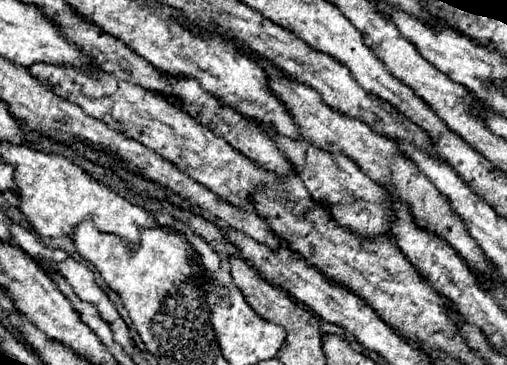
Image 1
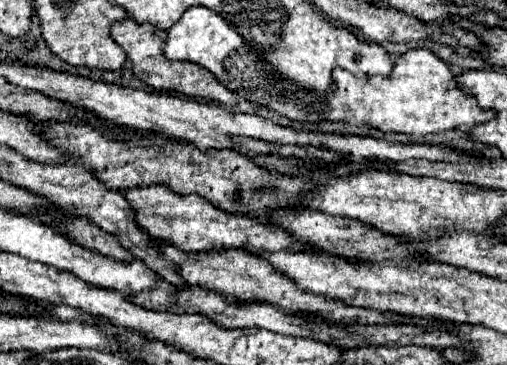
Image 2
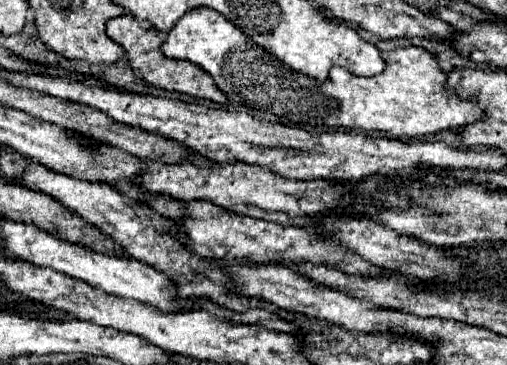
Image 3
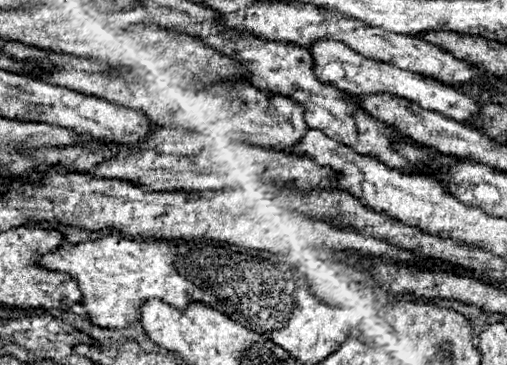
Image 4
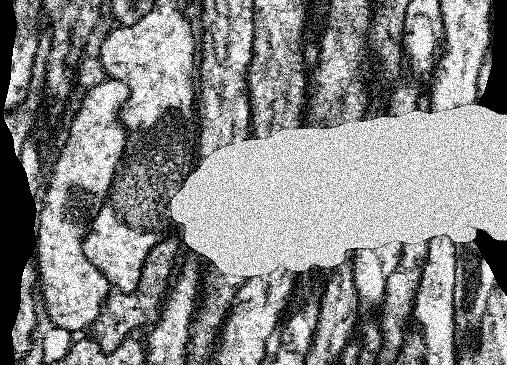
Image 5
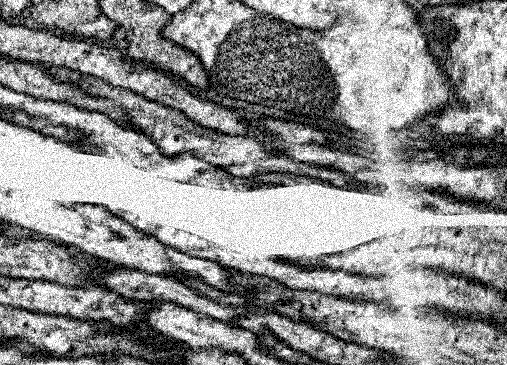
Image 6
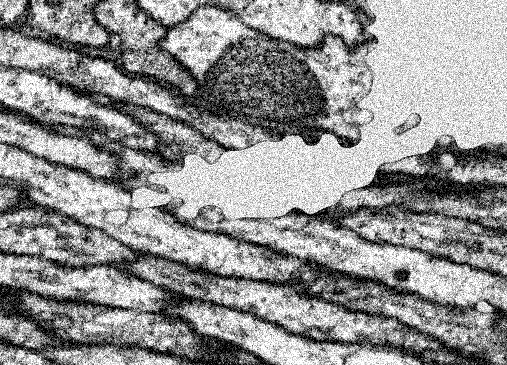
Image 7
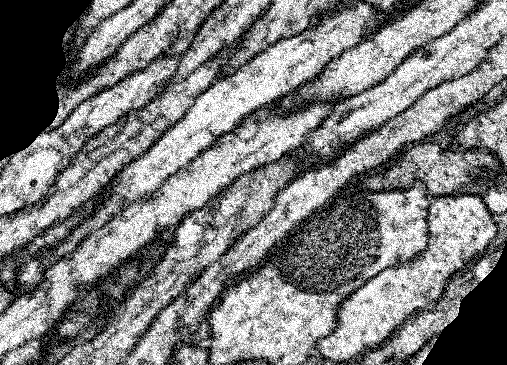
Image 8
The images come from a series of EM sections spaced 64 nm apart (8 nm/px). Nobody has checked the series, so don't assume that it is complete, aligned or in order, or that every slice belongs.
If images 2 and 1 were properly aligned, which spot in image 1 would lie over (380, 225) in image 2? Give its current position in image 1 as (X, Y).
(154, 93)

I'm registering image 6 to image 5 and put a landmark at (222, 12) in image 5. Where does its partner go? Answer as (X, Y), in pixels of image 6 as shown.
(424, 158)

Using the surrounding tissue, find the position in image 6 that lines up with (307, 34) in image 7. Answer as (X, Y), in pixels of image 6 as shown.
(313, 10)

